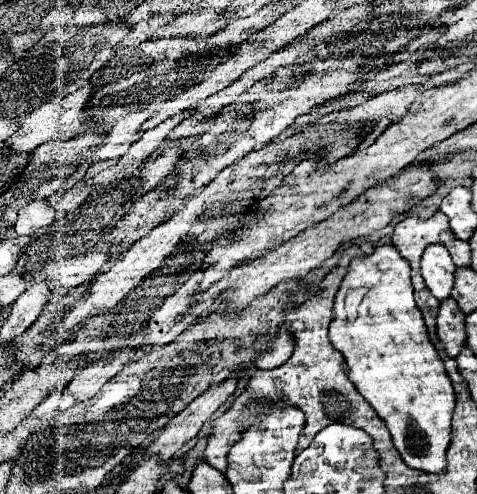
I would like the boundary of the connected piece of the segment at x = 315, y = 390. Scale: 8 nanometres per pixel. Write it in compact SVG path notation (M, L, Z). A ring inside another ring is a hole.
M348 248L344 252L344 256L340 258L340 266L334 268L324 280L322 280L322 292L312 296L312 300L306 300L298 310L288 312L288 318L300 318L306 320L306 330L296 332L294 334L294 354L290 356L290 360L274 370L256 370L254 376L250 378L248 384L248 394L250 398L254 398L258 402L268 400L268 402L284 402L288 406L296 406L304 412L306 416L306 426L302 430L300 440L304 440L304 444L310 444L314 440L314 436L328 424L332 422L344 422L344 424L354 424L356 428L362 428L364 432L368 432L368 418L378 418L374 408L360 396L360 392L356 392L354 384L348 380L346 376L346 364L344 364L344 356L340 356L340 352L336 352L328 340L328 326L332 322L332 306L334 306L334 298L336 292L340 288L340 282L344 280L344 274L348 272L350 260L352 256L356 256L356 248Z

